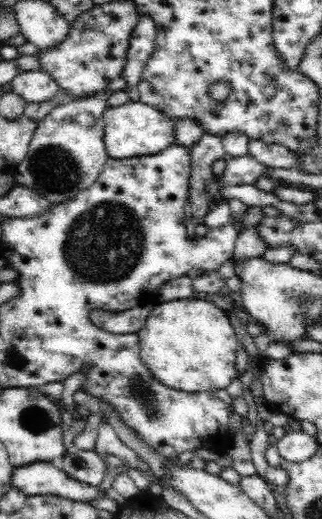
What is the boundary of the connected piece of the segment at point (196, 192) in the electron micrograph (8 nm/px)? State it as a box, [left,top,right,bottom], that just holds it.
[188,133,224,224]

